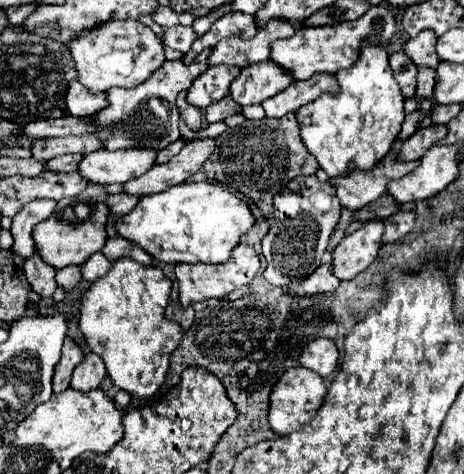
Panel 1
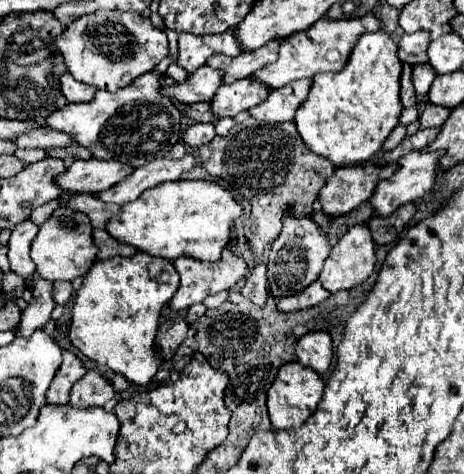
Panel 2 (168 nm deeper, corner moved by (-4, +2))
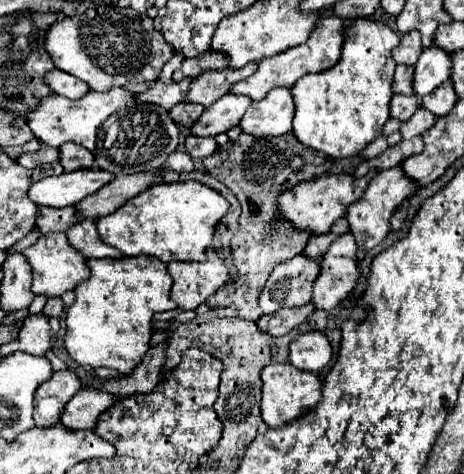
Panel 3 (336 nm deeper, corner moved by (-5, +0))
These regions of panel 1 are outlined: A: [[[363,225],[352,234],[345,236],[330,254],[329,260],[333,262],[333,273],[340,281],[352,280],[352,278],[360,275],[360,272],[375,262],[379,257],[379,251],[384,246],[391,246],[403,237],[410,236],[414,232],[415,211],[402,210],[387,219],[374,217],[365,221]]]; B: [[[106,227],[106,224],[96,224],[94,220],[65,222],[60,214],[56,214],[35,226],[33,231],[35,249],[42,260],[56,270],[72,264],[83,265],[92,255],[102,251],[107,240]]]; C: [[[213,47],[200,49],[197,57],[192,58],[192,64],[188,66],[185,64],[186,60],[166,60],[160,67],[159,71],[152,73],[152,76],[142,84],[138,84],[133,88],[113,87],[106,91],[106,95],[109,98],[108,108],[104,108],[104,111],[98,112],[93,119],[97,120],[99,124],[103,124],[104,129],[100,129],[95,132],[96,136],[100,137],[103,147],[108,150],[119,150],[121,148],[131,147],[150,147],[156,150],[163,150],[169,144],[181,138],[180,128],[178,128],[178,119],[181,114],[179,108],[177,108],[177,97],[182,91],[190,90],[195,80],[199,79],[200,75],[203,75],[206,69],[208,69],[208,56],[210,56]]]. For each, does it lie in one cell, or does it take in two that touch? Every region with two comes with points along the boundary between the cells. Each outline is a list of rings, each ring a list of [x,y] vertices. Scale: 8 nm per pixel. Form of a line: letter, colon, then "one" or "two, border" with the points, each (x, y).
A: two, border (385, 219), (384, 230), (381, 236), (381, 241), (384, 245)
B: one
C: one

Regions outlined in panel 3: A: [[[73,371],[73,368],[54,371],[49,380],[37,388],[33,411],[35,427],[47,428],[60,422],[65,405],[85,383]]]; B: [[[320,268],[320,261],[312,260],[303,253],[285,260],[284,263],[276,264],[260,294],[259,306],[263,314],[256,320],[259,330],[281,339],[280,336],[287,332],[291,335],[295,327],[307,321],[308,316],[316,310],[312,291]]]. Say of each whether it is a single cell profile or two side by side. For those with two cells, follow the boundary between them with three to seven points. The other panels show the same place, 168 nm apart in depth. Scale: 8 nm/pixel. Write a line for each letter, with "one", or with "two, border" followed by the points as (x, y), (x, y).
A: one
B: two, border (311, 301), (300, 306), (281, 307), (271, 314), (263, 314)

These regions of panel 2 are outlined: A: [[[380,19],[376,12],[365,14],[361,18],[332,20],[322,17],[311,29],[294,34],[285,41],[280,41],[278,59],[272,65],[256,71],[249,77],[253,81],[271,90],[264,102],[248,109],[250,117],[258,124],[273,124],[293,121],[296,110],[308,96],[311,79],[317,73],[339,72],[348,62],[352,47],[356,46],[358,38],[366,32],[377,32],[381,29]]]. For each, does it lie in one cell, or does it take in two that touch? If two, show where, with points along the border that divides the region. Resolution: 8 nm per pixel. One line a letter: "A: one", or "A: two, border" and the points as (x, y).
A: two, border (310, 79), (299, 78), (292, 80), (271, 91)

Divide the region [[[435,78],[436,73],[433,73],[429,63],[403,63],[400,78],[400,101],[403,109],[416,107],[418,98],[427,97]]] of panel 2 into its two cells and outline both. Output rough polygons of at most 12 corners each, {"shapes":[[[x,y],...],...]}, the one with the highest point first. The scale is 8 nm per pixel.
{"shapes":[[[403,63],[400,101],[403,109],[416,107],[412,65]],[[413,63],[416,97],[427,97],[435,78],[429,63]]]}

